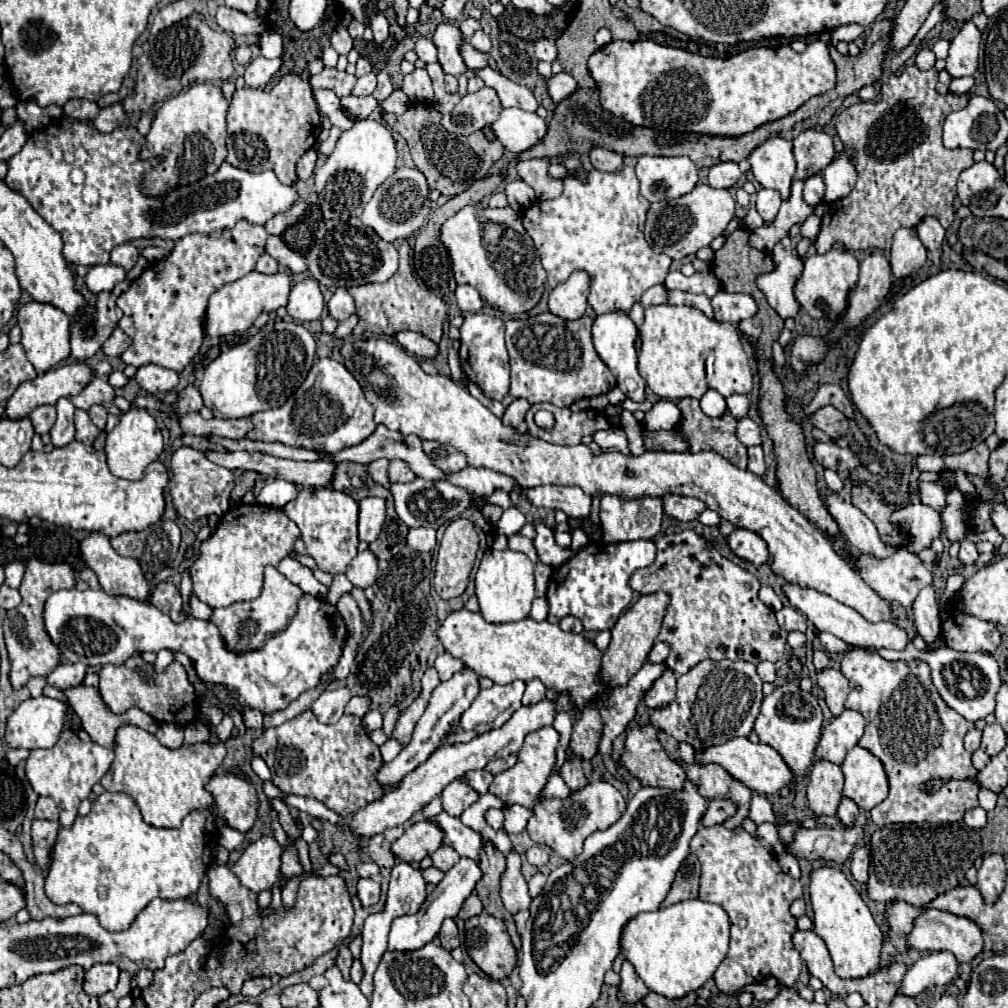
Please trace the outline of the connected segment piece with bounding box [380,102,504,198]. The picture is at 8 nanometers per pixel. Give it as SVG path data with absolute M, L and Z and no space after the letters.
M428 102L410 104L402 116L380 112L380 118L402 138L406 138L412 160L416 168L426 176L430 188L438 188L444 196L452 198L466 188L470 188L476 180L488 176L492 164L500 160L504 146L500 140L488 140L484 132L474 132L472 136L458 136L450 134L442 128L440 118L442 114Z

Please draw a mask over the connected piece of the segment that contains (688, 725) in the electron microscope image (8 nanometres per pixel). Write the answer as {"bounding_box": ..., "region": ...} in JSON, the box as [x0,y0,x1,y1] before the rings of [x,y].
{"bounding_box":[650,660,762,752],"region":[[[702,660],[678,678],[674,702],[664,708],[650,710],[650,724],[700,752],[710,746],[726,744],[738,736],[748,738],[754,728],[754,720],[760,714],[762,700],[762,680],[754,664],[744,660]]]}

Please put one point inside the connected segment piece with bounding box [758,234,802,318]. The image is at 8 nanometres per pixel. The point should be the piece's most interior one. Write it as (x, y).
(777, 285)

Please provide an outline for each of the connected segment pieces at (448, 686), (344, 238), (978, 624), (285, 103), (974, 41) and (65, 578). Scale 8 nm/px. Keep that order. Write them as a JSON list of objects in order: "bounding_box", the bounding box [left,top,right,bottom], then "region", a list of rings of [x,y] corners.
[{"bounding_box":[376,670,480,786],"region":[[[460,670],[456,672],[450,680],[440,682],[430,696],[430,702],[422,714],[422,718],[418,720],[412,740],[404,746],[404,750],[388,764],[384,764],[378,772],[376,772],[376,782],[380,786],[396,786],[406,774],[410,774],[418,764],[422,764],[424,760],[428,760],[428,756],[442,744],[442,736],[446,736],[446,732],[452,728],[452,724],[456,724],[462,716],[462,712],[474,702],[474,698],[478,696],[480,686],[478,686],[478,674],[474,670]]]},{"bounding_box":[308,218,398,288],"region":[[[350,218],[344,224],[342,220],[328,220],[314,236],[314,246],[308,254],[308,270],[326,288],[386,282],[398,270],[398,252],[358,218]]]},{"bounding_box":[942,602,1000,654],"region":[[[950,602],[946,608],[942,634],[946,640],[950,640],[948,646],[960,652],[992,654],[1000,644],[1000,632],[994,624],[964,616],[958,612],[958,608],[954,608],[954,602]]]},{"bounding_box":[226,74,322,184],"region":[[[288,74],[268,92],[262,88],[250,88],[250,86],[236,90],[232,96],[232,102],[230,102],[228,116],[226,116],[226,130],[228,130],[226,162],[234,164],[236,168],[246,168],[252,172],[260,172],[262,168],[272,168],[282,184],[294,184],[296,182],[296,162],[306,150],[310,150],[314,146],[322,128],[320,128],[320,114],[318,114],[314,98],[312,98],[310,84],[296,74]]]},{"bounding_box":[946,22,980,78],"region":[[[966,22],[950,42],[946,70],[950,72],[952,78],[972,76],[976,72],[978,46],[980,46],[980,30],[972,22]]]},{"bounding_box":[4,558,74,688],"region":[[[30,558],[26,564],[26,574],[20,584],[20,594],[22,602],[18,608],[10,610],[6,620],[4,620],[4,638],[6,638],[6,648],[10,654],[10,682],[14,688],[22,688],[30,676],[48,676],[58,664],[60,664],[60,652],[54,648],[50,636],[46,636],[44,620],[42,620],[42,610],[46,596],[54,590],[60,588],[74,588],[74,570],[66,562],[42,562],[40,558]]]}]

